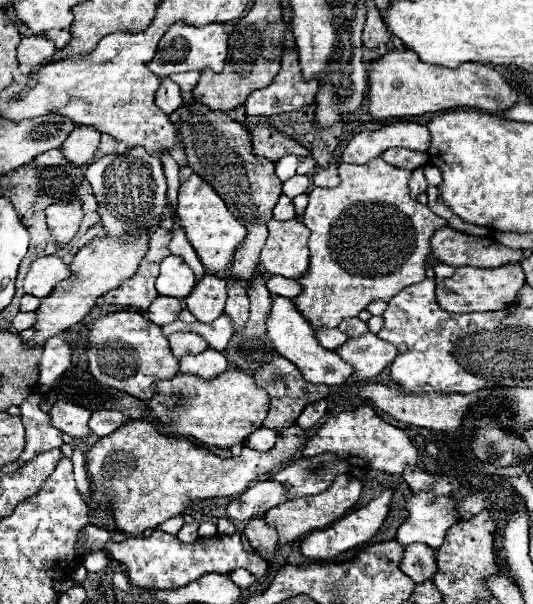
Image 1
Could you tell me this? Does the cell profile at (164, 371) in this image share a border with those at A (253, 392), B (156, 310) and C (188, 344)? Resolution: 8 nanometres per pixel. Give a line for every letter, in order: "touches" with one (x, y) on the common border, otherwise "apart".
A: touches (159, 381)
B: touches (152, 322)
C: touches (170, 349)

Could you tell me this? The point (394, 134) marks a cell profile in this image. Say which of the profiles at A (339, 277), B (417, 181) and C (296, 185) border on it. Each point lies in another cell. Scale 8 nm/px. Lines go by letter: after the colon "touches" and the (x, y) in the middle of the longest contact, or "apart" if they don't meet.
A: touches (357, 163)
B: apart
C: apart

